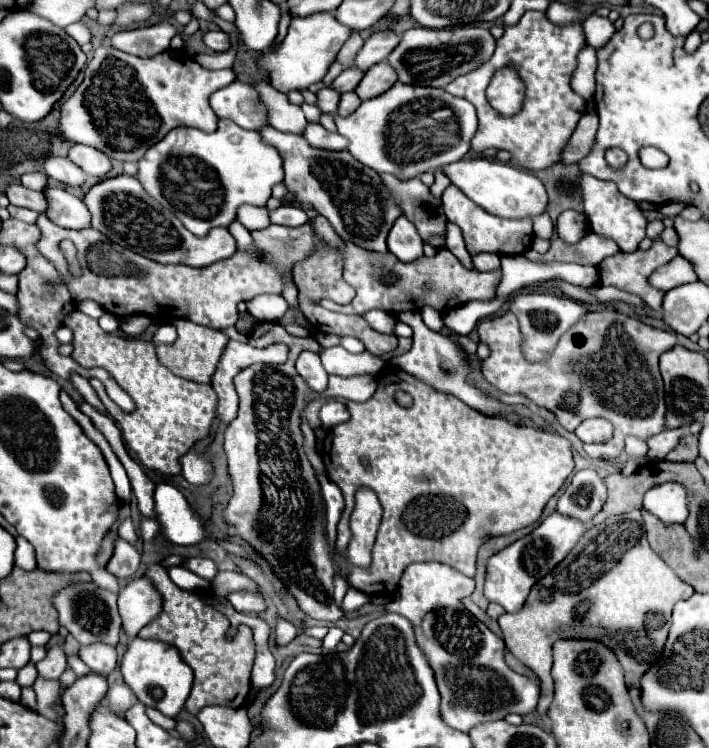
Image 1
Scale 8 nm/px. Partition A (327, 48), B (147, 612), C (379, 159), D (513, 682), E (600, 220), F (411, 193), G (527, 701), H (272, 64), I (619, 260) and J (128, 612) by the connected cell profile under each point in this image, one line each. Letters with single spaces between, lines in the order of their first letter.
A H
B J
C
D G
E
F
I

